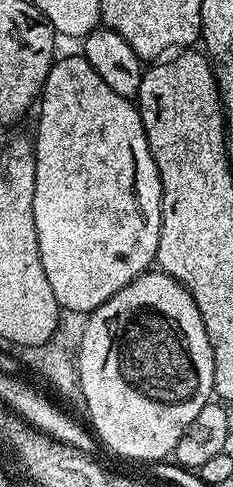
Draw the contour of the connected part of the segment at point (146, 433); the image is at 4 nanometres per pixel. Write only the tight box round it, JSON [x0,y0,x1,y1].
[74,269,214,459]

